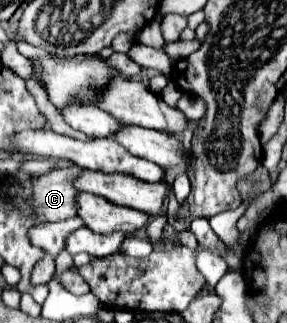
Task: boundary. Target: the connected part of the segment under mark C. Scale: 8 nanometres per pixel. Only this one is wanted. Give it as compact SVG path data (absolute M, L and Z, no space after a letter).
M80 166L60 168L34 178L34 218L40 222L58 222L76 216L78 190L74 188L74 176L82 172Z

